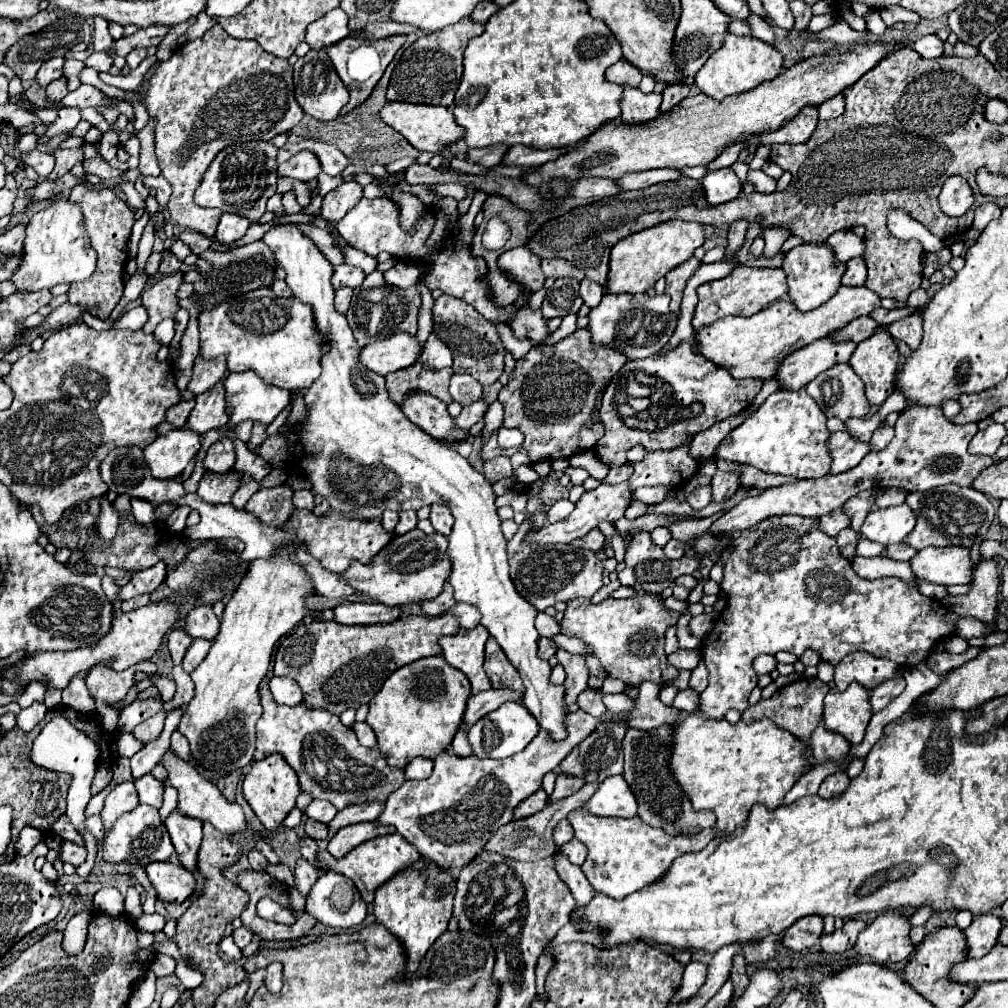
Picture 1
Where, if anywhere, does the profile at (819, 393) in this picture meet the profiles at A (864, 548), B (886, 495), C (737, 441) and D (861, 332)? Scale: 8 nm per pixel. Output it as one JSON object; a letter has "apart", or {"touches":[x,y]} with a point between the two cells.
{"A":"apart","B":"apart","C":{"touches":[815,402]},"D":"apart"}

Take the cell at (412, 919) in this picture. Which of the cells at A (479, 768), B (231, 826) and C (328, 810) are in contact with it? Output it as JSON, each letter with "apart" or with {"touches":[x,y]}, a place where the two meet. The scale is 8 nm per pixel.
{"A":{"touches":[436,863]},"B":"apart","C":"apart"}

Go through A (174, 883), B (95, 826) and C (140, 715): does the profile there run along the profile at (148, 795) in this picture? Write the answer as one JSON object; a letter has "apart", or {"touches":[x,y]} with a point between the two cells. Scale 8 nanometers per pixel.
{"A":"apart","B":"apart","C":"apart"}

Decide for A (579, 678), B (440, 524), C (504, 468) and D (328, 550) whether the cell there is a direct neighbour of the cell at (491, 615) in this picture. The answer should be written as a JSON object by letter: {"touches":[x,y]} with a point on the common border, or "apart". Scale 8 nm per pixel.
{"A":{"touches":[564,694]},"B":{"touches":[451,515]},"C":{"touches":[487,478]},"D":{"touches":[355,517]}}

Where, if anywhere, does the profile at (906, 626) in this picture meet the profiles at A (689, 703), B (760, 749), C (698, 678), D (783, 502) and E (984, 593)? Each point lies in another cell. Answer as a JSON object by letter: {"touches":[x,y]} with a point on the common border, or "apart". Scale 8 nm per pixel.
{"A":{"touches":[700,704]},"B":{"touches":[710,718]},"C":{"touches":[707,675]},"D":{"touches":[765,518]},"E":{"touches":[950,609]}}

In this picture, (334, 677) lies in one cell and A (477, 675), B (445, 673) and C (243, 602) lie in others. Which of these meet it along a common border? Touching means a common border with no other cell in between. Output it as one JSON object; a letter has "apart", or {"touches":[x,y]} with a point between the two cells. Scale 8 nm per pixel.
{"A":{"touches":[445,635]},"B":{"touches":[397,669]},"C":{"touches":[292,631]}}

